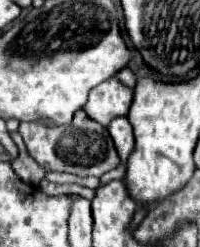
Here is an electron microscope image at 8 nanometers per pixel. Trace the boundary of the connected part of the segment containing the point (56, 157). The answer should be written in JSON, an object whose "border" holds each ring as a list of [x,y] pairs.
{"border":[[[77,110],[69,126],[41,126],[41,122],[21,122],[19,134],[23,136],[25,148],[35,162],[49,170],[69,172],[75,176],[103,176],[105,172],[119,166],[119,156],[113,146],[113,140],[105,126],[87,118],[85,110]]]}

